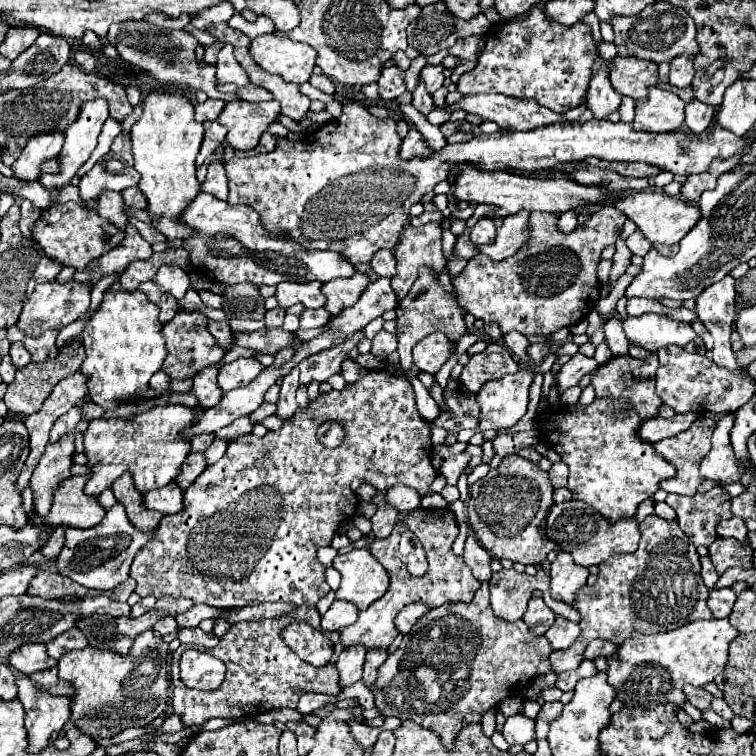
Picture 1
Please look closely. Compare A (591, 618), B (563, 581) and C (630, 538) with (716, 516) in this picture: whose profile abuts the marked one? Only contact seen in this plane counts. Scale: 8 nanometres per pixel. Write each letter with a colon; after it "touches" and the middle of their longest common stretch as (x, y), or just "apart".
A: touches (685, 533)
B: apart
C: apart

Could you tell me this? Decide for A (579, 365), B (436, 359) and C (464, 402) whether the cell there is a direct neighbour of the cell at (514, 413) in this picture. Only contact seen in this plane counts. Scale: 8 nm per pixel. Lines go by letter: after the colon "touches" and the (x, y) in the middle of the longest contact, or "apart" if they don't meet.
A: apart
B: apart
C: touches (479, 415)

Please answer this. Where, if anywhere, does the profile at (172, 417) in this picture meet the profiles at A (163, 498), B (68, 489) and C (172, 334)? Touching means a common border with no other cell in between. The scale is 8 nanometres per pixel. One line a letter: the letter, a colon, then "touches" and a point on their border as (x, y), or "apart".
A: touches (158, 488)
B: touches (85, 491)
C: apart

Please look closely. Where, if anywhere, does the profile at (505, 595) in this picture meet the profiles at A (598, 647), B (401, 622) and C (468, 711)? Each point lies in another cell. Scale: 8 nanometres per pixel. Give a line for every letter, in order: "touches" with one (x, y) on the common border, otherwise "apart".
A: apart
B: apart
C: touches (493, 609)

